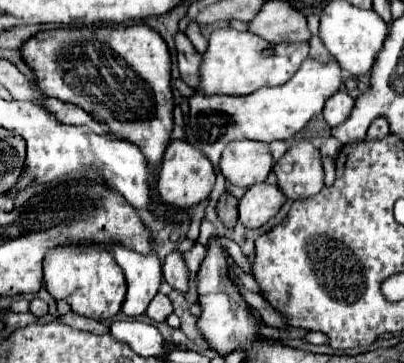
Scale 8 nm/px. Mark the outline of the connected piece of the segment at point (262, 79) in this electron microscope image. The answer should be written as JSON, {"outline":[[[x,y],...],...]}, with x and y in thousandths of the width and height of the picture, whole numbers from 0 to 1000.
{"outline":[[[537,77],[522,105],[512,143],[502,149],[493,204],[498,226],[488,253],[507,264],[562,259],[562,264],[606,264],[651,237],[696,237],[710,226],[745,171],[765,154],[765,116],[661,116],[621,88],[587,88],[577,77]]]}

